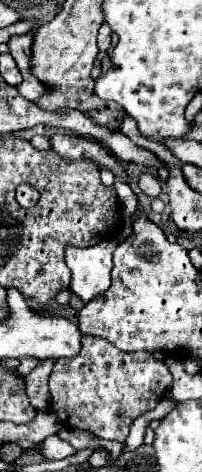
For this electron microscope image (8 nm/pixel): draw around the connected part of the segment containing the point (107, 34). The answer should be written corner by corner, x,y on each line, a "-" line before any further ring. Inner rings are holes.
103,23
103,25
101,25
101,29
99,29
97,45
99,45
99,49
101,49
101,51
107,51
107,49
111,47
111,29
109,29
109,25
107,25
107,23

